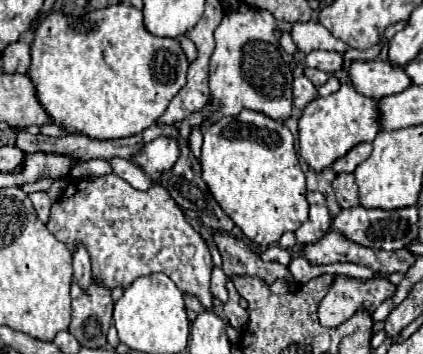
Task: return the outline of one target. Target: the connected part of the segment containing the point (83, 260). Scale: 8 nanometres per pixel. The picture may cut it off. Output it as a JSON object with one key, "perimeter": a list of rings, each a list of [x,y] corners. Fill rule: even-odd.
{"perimeter":[[[76,243],[74,245],[74,251],[72,251],[72,257],[74,257],[74,281],[86,289],[90,285],[90,255],[88,255],[88,249],[82,245],[82,243]]]}

